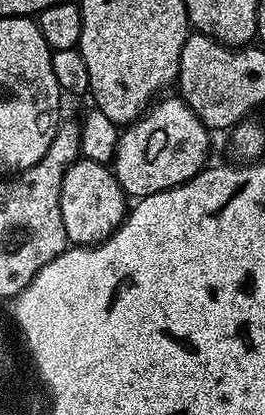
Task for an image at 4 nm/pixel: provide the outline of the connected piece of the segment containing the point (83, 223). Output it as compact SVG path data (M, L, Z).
M80 157L65 173L61 181L61 221L65 221L68 244L93 247L105 242L121 226L128 210L128 196L123 194L108 164Z

